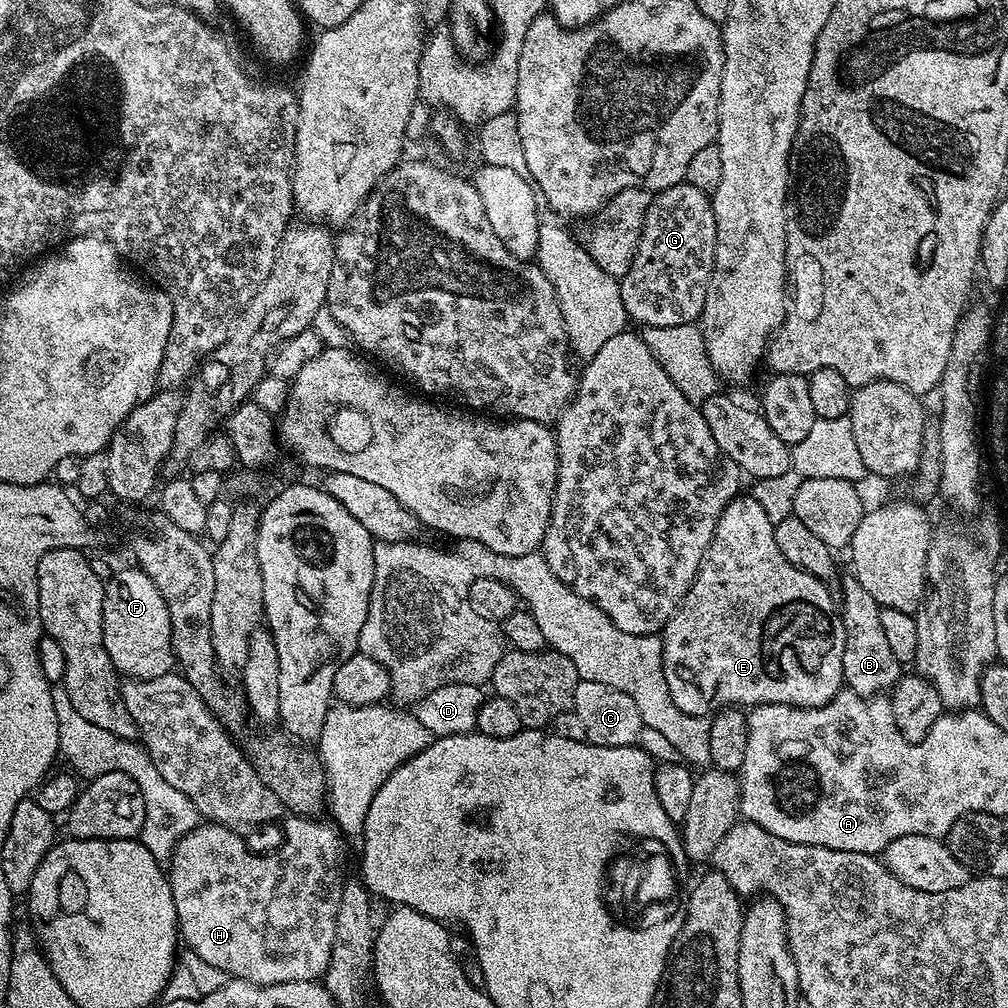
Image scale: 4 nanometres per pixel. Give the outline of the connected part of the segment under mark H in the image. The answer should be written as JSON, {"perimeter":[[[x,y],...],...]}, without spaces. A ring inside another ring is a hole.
{"perimeter":[[[289,815],[283,821],[284,824],[284,845],[277,852],[269,856],[259,856],[251,852],[244,845],[244,840],[239,831],[235,828],[228,828],[225,824],[214,824],[201,822],[190,834],[186,834],[178,842],[178,846],[172,852],[172,858],[166,868],[166,875],[172,893],[174,894],[174,910],[176,911],[176,927],[181,941],[184,940],[186,948],[198,954],[198,958],[216,966],[219,970],[234,980],[245,980],[251,984],[285,984],[286,982],[302,982],[303,980],[319,981],[330,962],[330,950],[334,946],[334,922],[338,914],[338,898],[342,898],[344,889],[345,873],[340,873],[340,855],[344,848],[340,845],[341,833],[331,823],[323,824],[323,819],[309,818],[307,816]]]}

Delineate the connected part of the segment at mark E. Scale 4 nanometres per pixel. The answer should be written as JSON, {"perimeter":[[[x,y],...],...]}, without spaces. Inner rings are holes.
{"perimeter":[[[739,494],[722,510],[718,518],[717,528],[714,530],[712,541],[705,550],[704,560],[696,574],[696,581],[690,586],[684,599],[676,608],[676,613],[668,620],[663,630],[664,642],[664,673],[666,686],[670,686],[670,698],[674,698],[674,706],[686,714],[711,717],[722,708],[729,706],[755,706],[758,704],[793,704],[795,708],[817,708],[830,702],[845,687],[844,671],[842,670],[842,656],[846,646],[846,630],[842,626],[840,609],[837,601],[828,593],[828,588],[819,576],[812,576],[806,570],[786,562],[786,554],[778,550],[778,542],[774,538],[775,524],[766,518],[766,510],[758,506],[758,502],[751,494]]]}

